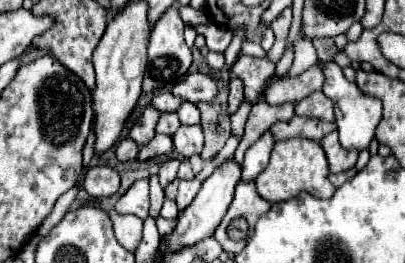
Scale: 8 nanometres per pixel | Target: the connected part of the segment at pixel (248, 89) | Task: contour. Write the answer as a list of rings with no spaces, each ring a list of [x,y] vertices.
[[[239,54],[235,64],[229,68],[231,74],[243,80],[245,84],[245,98],[251,102],[259,100],[265,80],[273,74],[275,66],[267,58],[253,58],[247,54]]]

